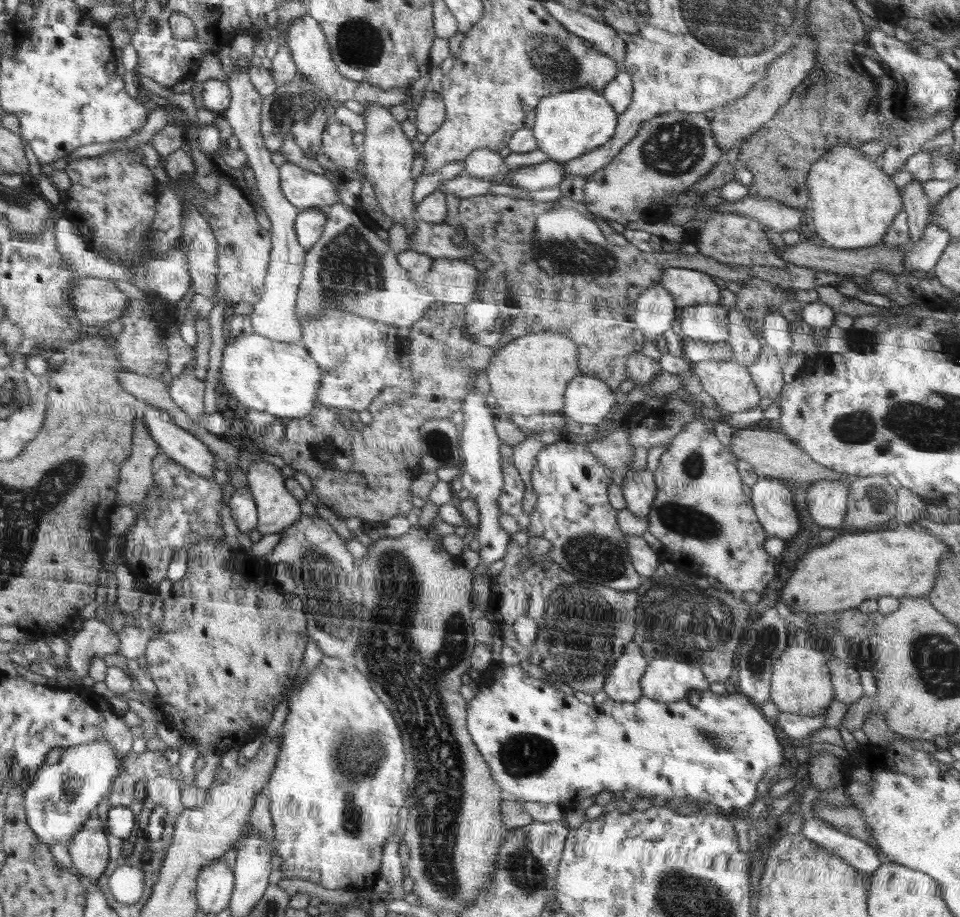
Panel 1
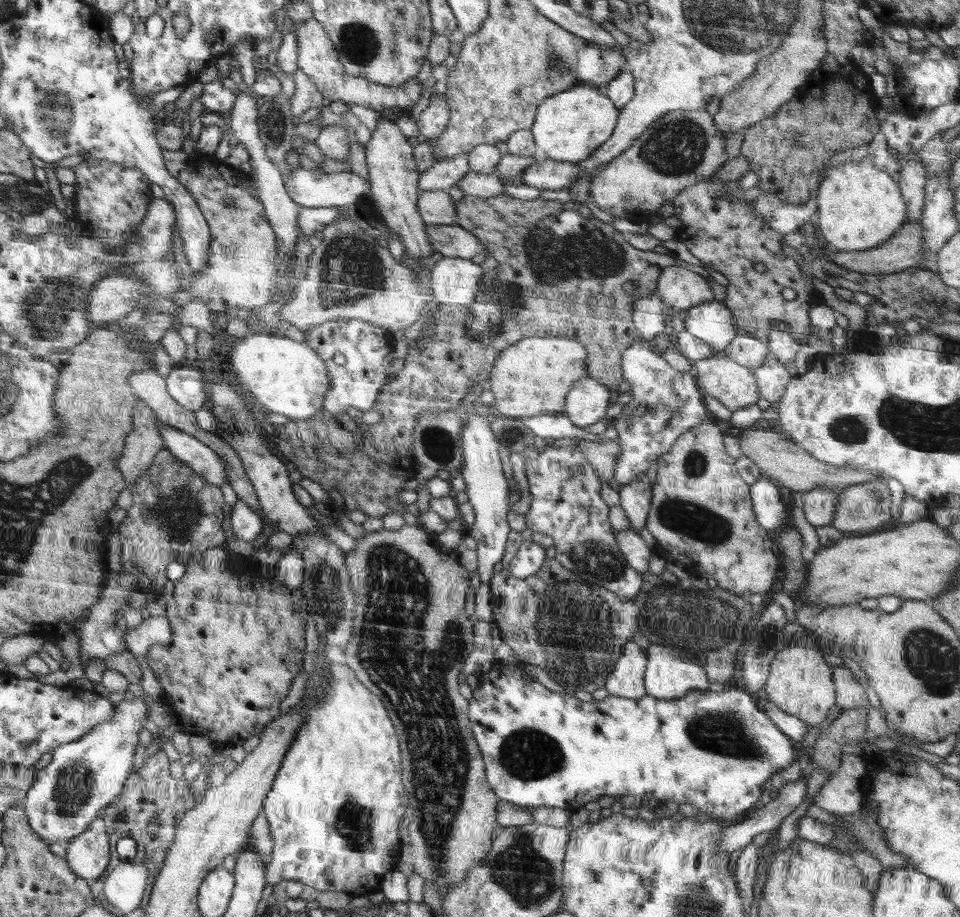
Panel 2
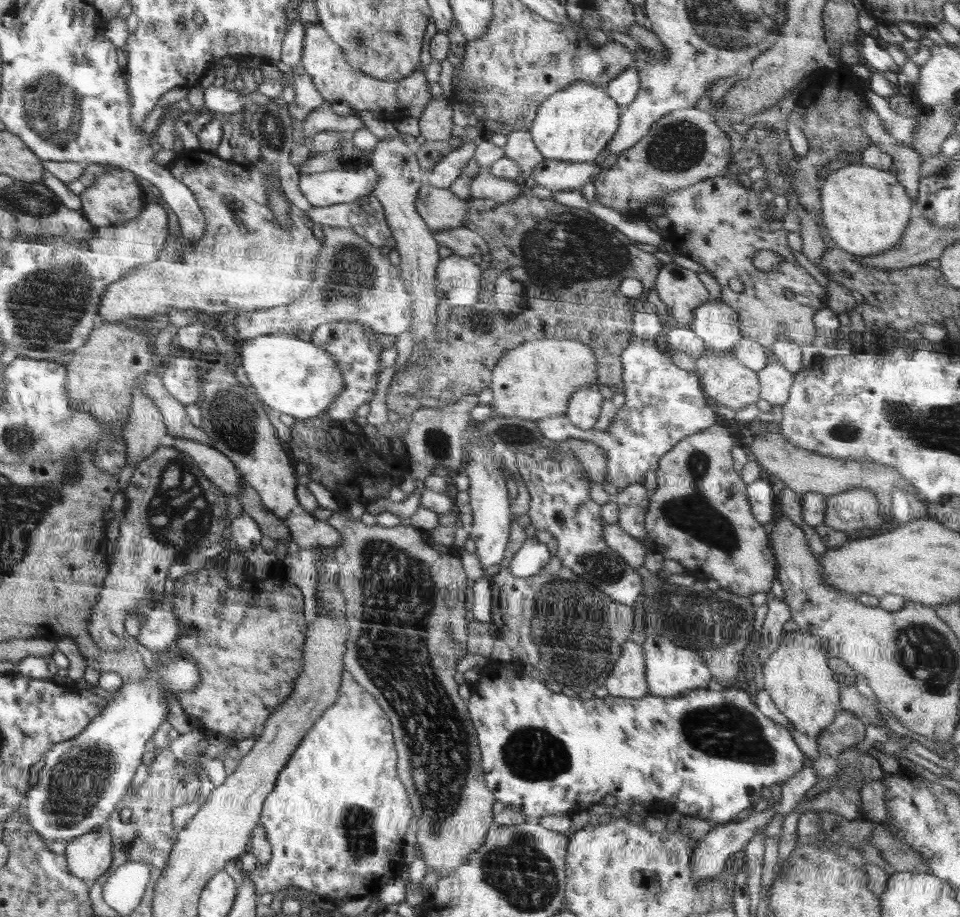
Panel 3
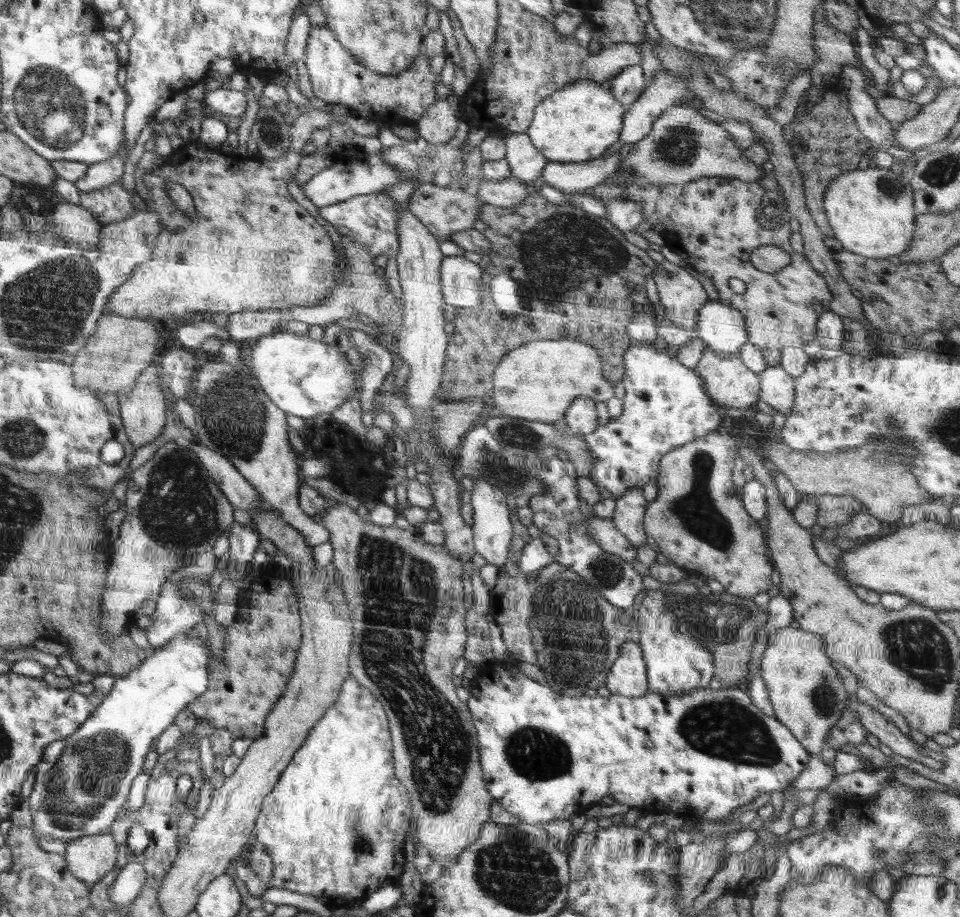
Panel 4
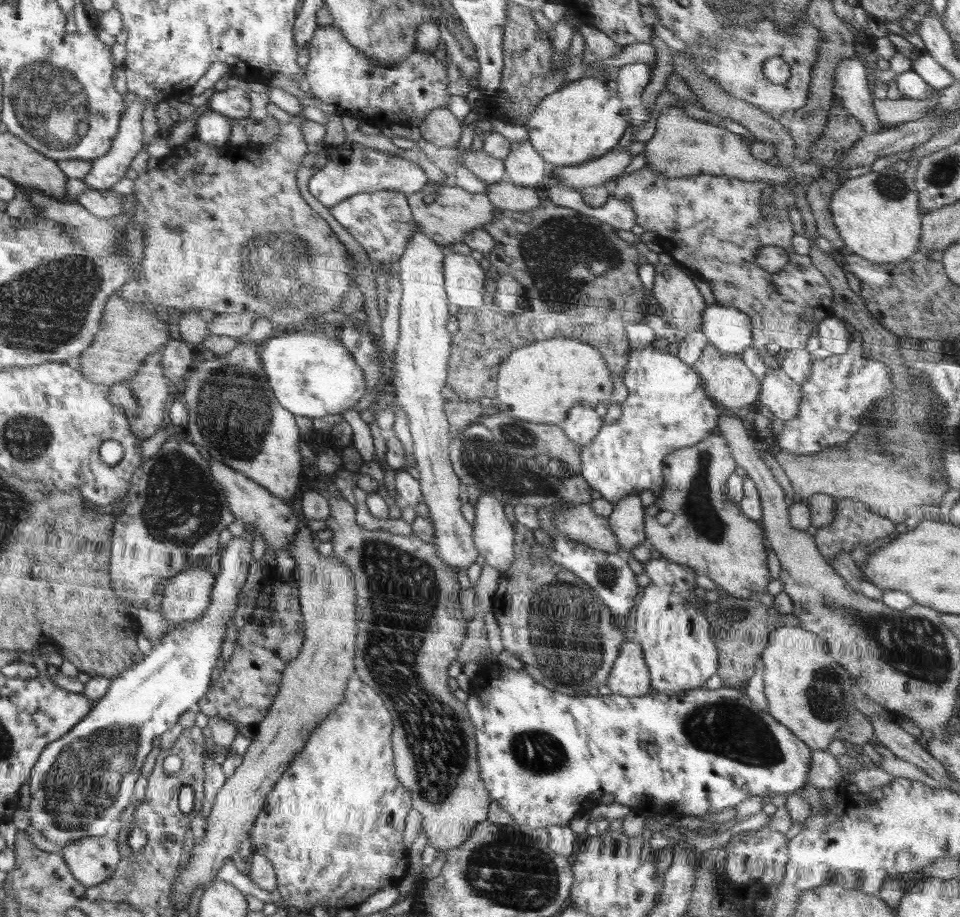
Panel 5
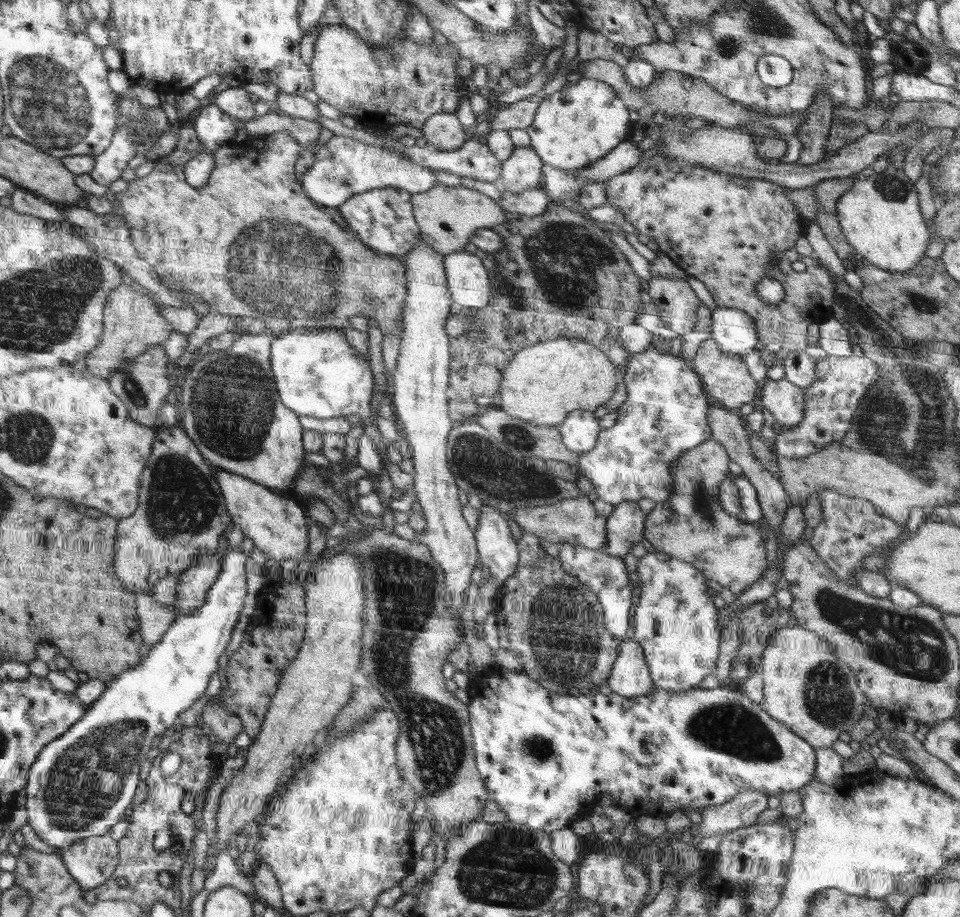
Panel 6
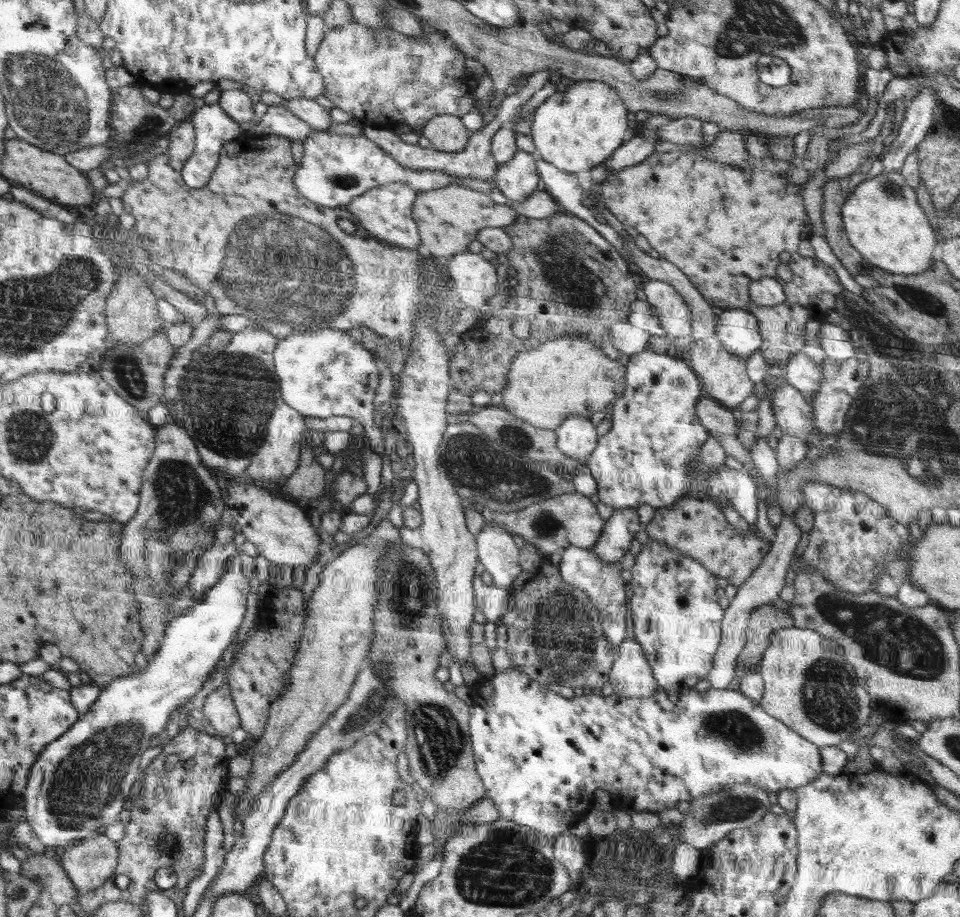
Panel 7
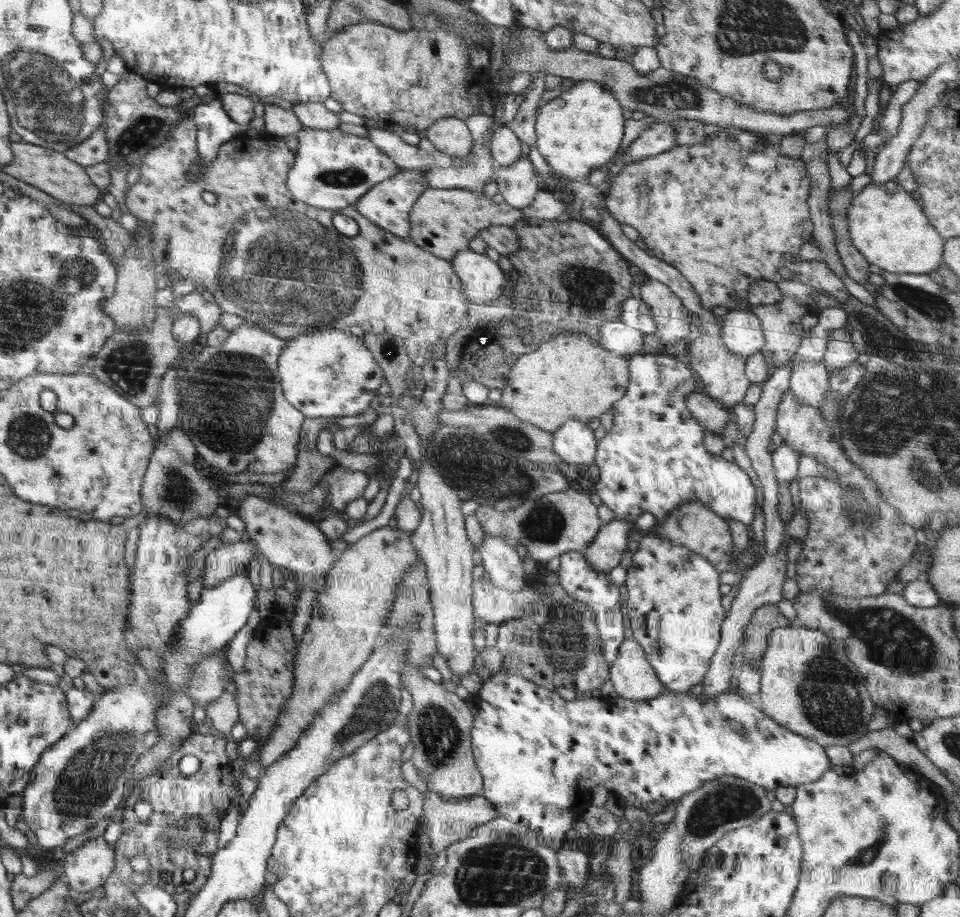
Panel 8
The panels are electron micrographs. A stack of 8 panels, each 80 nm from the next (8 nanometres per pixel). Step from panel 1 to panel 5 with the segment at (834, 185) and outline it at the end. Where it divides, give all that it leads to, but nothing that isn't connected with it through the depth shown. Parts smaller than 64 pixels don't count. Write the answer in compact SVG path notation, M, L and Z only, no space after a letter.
M888 165L882 171L869 170L864 175L846 179L837 191L833 192L829 202L830 212L840 239L846 244L849 253L858 254L874 264L898 265L917 258L922 218L918 206L918 191L913 179L904 178L902 175L893 165Z

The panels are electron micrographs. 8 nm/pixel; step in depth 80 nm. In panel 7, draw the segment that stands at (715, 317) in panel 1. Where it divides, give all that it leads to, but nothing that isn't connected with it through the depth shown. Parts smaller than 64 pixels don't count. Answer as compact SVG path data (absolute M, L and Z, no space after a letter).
M726 309L717 317L716 338L729 353L744 358L759 350L761 333L754 315L741 309Z

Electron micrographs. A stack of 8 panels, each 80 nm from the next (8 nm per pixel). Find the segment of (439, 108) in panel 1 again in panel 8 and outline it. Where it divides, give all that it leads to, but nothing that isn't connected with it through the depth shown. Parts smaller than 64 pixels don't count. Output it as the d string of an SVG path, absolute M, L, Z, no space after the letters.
M444 117L431 124L426 129L426 138L436 150L447 155L464 156L473 147L467 124L456 117Z

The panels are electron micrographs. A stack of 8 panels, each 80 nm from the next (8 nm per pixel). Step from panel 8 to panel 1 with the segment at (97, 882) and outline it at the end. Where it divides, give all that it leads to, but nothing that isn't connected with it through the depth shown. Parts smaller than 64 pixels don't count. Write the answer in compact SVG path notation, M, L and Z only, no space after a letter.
M93 813L83 828L67 841L73 871L97 880L109 867L109 835L106 824Z

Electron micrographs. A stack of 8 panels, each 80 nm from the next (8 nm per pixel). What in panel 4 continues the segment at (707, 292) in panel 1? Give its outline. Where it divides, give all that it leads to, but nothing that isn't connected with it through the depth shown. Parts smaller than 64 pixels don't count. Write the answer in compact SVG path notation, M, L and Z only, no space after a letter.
M664 260L654 270L658 296L666 309L665 319L675 326L694 331L702 306L710 300L703 286L683 267Z

